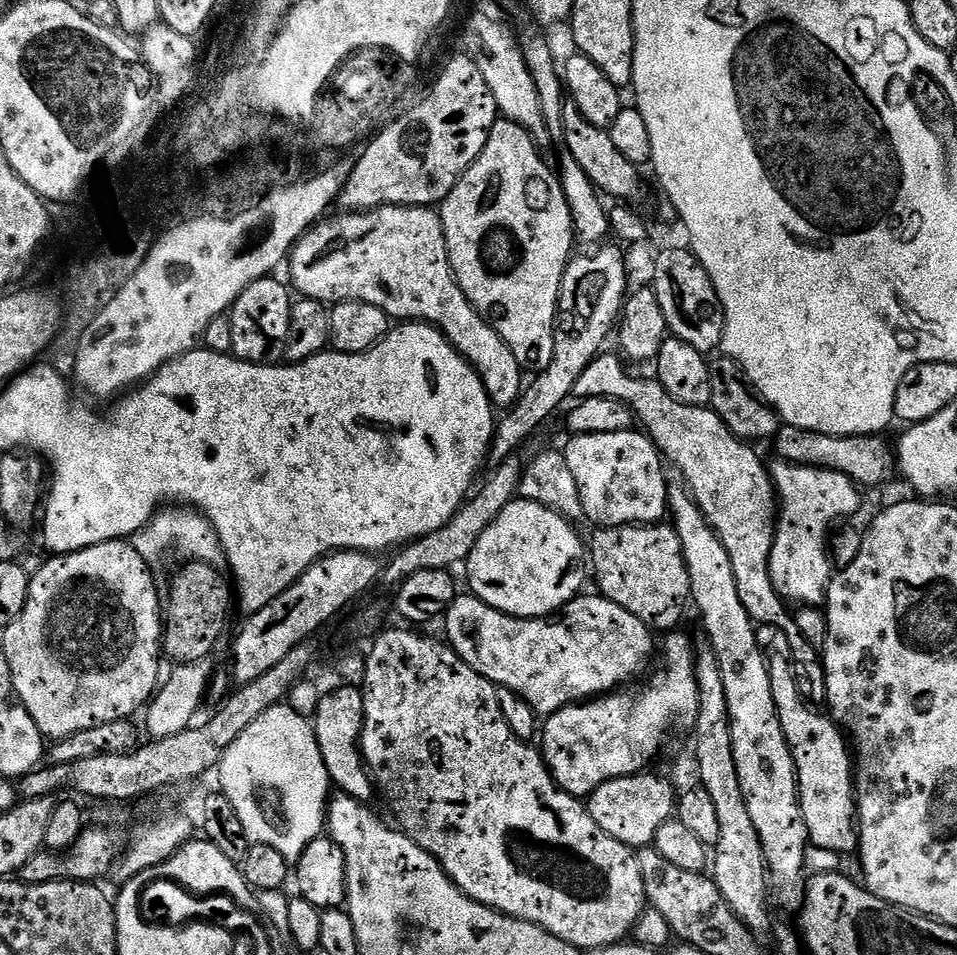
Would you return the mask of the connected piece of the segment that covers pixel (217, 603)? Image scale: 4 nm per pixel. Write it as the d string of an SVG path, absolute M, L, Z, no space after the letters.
M208 562L188 564L176 576L172 584L172 593L166 596L166 619L163 621L164 635L162 637L162 652L173 661L173 665L196 663L213 655L216 643L224 632L224 623L228 620L228 596L230 600L230 584L215 572Z

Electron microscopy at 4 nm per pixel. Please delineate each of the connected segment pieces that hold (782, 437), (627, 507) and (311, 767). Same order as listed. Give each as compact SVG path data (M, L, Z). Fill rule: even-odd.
M781 427L774 437L776 452L781 461L806 464L814 468L833 468L845 472L857 485L880 484L894 472L894 452L883 435L831 436L821 432L807 432L804 428Z
M640 430L607 432L606 434L573 435L572 441L562 448L566 462L578 484L584 520L596 528L621 528L627 524L659 524L668 510L668 483L660 449L647 434Z
M281 702L259 714L242 734L238 735L233 744L225 750L218 767L220 774L220 788L223 799L232 808L232 815L242 833L243 839L249 845L261 844L270 850L282 854L282 858L289 862L296 862L308 846L322 836L326 828L326 813L330 803L330 781L326 764L319 749L318 738L315 736L313 721L307 716L298 714L286 702ZM246 746L276 746L276 762L286 762L286 784L282 784L276 792L266 792L266 802L254 798L256 782L250 786L250 750Z

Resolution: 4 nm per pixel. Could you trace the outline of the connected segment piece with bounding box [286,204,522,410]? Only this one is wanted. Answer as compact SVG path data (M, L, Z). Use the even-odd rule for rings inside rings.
M401 204L339 215L333 220L321 219L296 241L286 261L286 269L292 275L291 287L295 291L297 288L301 297L318 300L325 306L357 300L378 306L378 310L385 312L393 321L423 322L439 328L480 376L493 405L500 410L511 408L522 391L520 360L510 354L510 346L502 342L500 335L476 311L456 281L452 260L448 257L444 224L439 215L428 206L404 208Z

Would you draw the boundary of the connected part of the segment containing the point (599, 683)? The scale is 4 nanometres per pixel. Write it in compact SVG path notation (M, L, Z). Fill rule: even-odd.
M460 594L448 607L447 620L447 643L451 644L461 660L465 660L474 671L495 684L497 689L521 696L540 718L547 718L568 704L599 698L627 685L624 683L628 676L638 675L640 667L652 656L653 633L650 629L638 618L634 618L634 614L622 610L622 606L599 594L577 596L551 618L508 616L476 596Z

